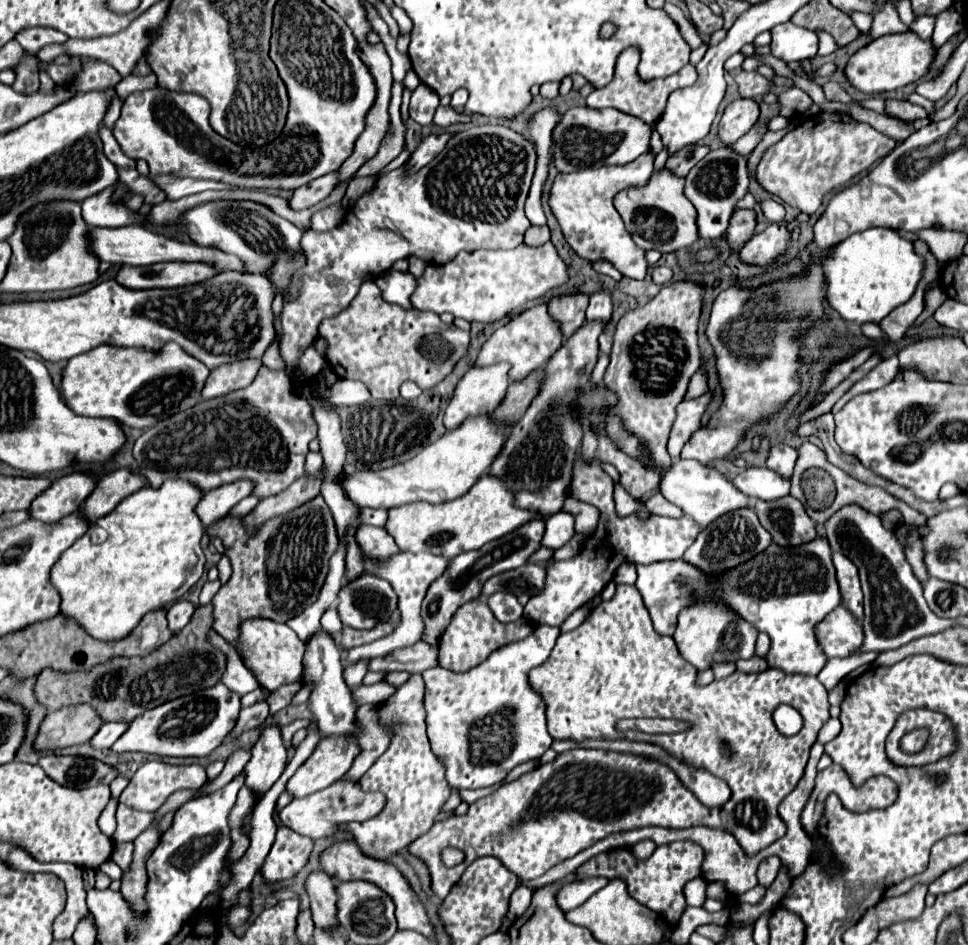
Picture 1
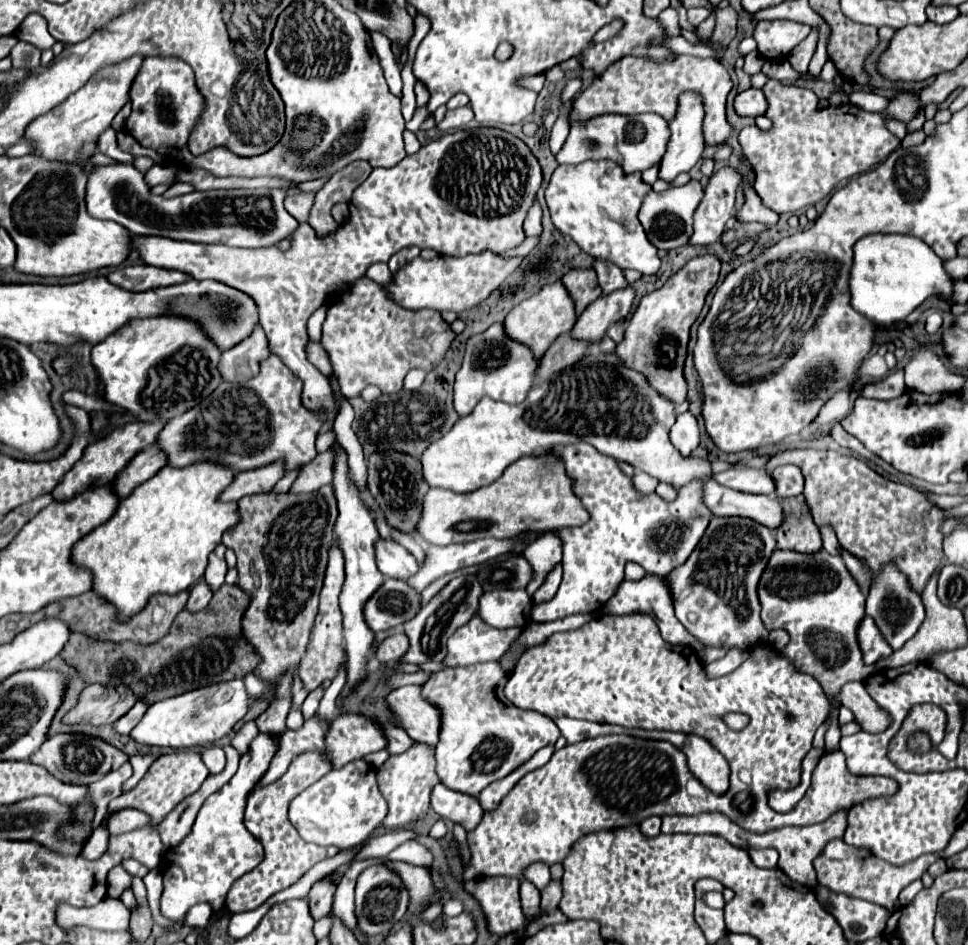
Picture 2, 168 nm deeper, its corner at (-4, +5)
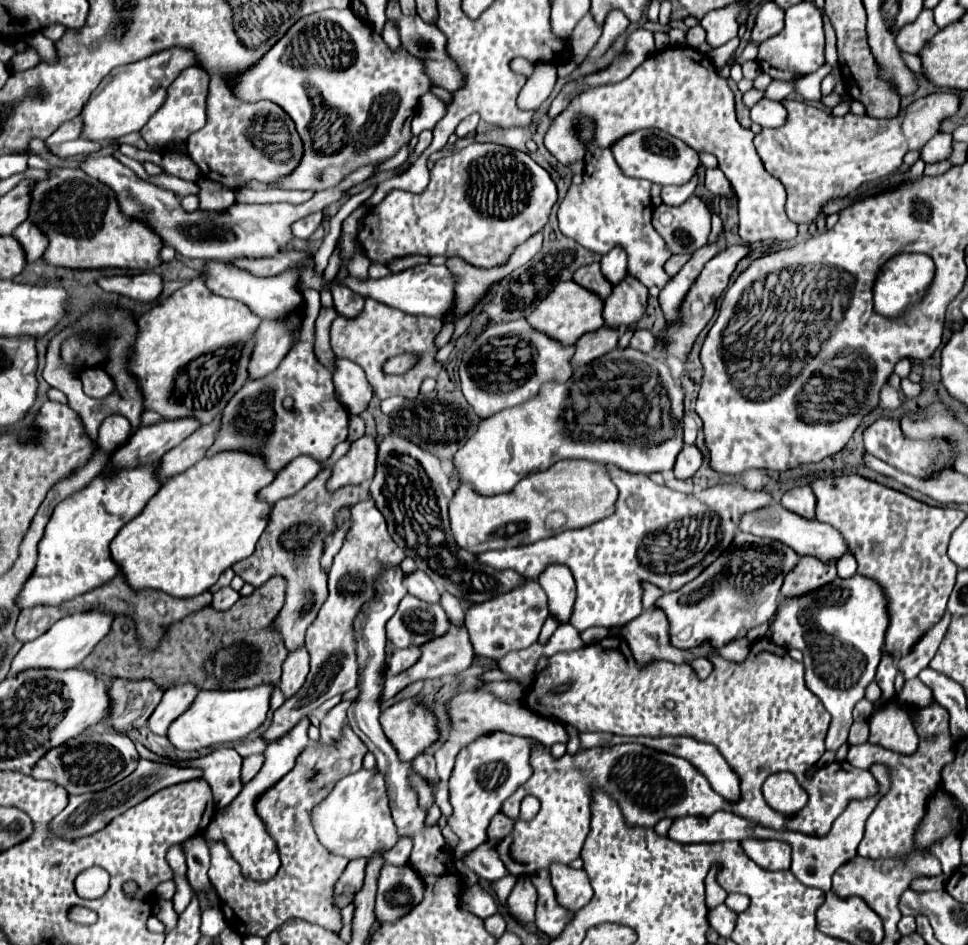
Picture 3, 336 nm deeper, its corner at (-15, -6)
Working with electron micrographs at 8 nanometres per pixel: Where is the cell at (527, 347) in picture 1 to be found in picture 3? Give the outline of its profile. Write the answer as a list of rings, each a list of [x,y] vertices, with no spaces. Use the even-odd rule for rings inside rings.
[[[574,280],[570,282],[558,282],[552,288],[552,294],[548,294],[548,298],[544,298],[536,310],[532,310],[532,314],[526,316],[526,320],[540,332],[560,340],[564,346],[574,344],[582,334],[586,332],[596,332],[598,328],[604,326],[604,318],[602,318],[602,308],[604,302],[600,300],[598,294],[582,288],[580,284],[576,284]]]

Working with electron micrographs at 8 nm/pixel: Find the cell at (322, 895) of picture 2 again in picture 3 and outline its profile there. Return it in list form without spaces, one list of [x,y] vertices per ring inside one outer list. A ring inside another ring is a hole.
[[[356,858],[356,860],[350,860],[350,864],[346,866],[344,874],[340,876],[340,880],[334,888],[334,900],[336,900],[338,908],[344,908],[346,904],[350,904],[354,894],[360,890],[362,882],[364,882],[366,862],[368,862],[368,858]]]

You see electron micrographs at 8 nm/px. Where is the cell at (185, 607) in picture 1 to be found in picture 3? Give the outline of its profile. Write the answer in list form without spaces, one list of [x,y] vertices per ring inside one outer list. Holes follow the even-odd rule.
[[[230,586],[228,588],[222,588],[214,594],[214,600],[212,600],[212,608],[216,610],[228,610],[236,604],[236,600],[240,598],[240,594],[236,590],[232,590]]]

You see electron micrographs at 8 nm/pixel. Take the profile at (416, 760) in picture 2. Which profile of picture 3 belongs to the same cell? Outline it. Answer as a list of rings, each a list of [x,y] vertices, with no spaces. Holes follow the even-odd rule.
[[[412,772],[412,776],[410,776],[410,780],[412,780],[412,784],[414,784],[414,788],[416,788],[416,792],[418,792],[418,800],[420,800],[420,806],[422,808],[430,808],[432,806],[432,802],[434,802],[434,788],[424,780],[424,778],[420,778],[418,774],[414,774]]]

